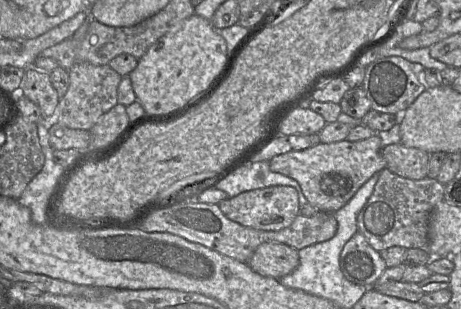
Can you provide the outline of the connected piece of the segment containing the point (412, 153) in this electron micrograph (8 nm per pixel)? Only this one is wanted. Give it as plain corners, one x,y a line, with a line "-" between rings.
399,143
383,146
381,153
392,173
412,180
427,177
430,155
427,152

